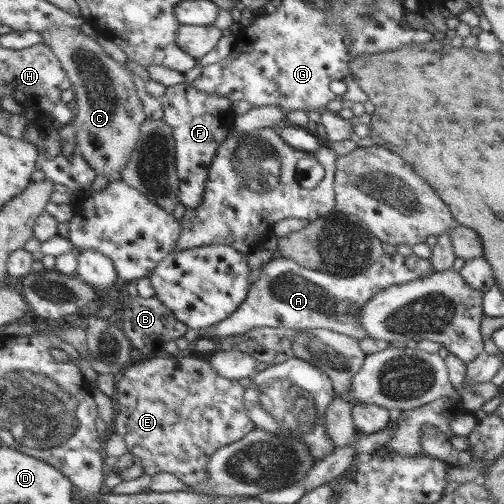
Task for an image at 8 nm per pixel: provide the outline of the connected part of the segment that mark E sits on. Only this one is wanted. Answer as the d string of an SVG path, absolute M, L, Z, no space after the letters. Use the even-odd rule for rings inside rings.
M188 353L180 357L165 354L145 356L128 366L124 378L119 382L113 432L125 438L129 452L141 459L148 474L170 472L188 486L201 485L202 482L207 482L208 462L211 462L216 450L244 438L255 428L248 412L249 389L250 387L245 388L244 384L240 384L240 379L220 376L210 361Z

